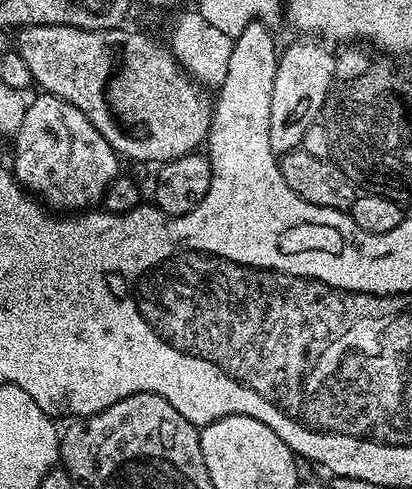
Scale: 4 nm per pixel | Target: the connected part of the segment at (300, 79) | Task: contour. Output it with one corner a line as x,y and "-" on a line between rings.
298,39
281,50
276,67
276,83
272,83
272,111
268,114
268,143
276,155
290,153
301,146
304,131
325,107
330,83
335,82
334,58
327,56
329,44
318,39

